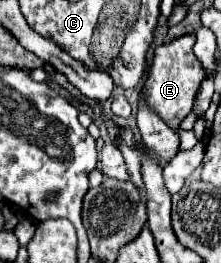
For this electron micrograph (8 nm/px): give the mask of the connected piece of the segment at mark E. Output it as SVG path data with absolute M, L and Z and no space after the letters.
M184 35L168 45L160 45L154 51L154 61L148 71L148 79L142 89L142 99L144 103L162 119L166 125L174 131L178 131L180 123L188 117L192 111L192 103L196 97L196 91L204 79L202 65L198 63L192 47L194 47L194 35Z

